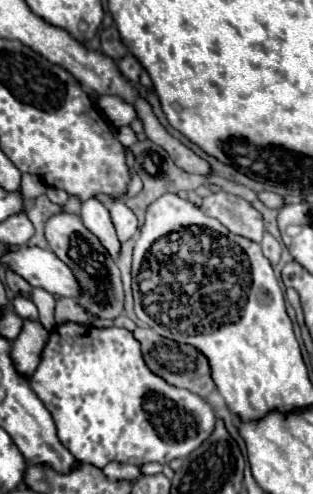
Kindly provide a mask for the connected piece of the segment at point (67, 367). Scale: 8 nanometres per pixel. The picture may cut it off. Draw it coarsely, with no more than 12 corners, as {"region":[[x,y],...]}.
{"region":[[65,322],[29,384],[79,460],[187,458],[215,428],[123,328]]}

